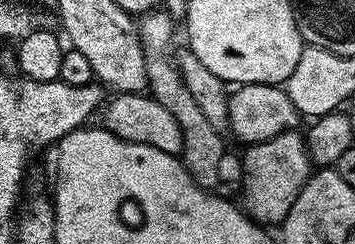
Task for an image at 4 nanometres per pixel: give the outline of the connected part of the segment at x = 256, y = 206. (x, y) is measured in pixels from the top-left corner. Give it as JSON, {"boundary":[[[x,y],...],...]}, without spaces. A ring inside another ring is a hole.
{"boundary":[[[296,130],[283,132],[266,142],[251,145],[245,152],[248,153],[244,156],[243,211],[261,226],[283,225],[286,214],[290,214],[290,206],[294,206],[294,198],[298,198],[314,171],[303,135]]]}

